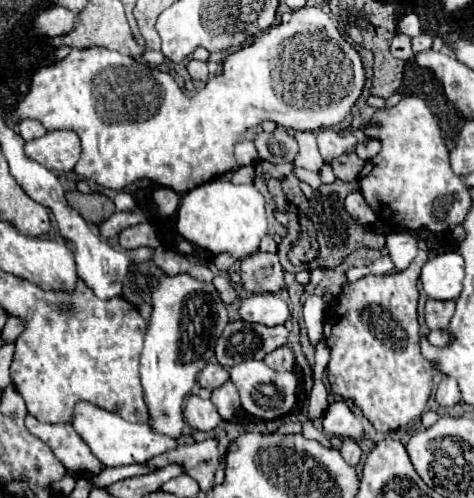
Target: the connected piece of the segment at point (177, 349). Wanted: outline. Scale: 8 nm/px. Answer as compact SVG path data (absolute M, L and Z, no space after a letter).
M189 275L163 277L153 291L153 315L145 335L145 347L141 353L141 387L143 399L149 409L149 427L171 439L183 435L181 405L187 393L193 389L197 373L211 361L215 339L229 323L225 303L221 301L213 283L201 283Z

